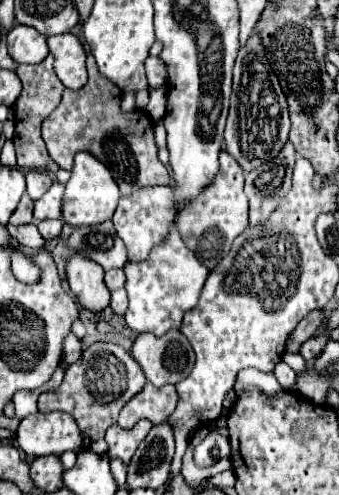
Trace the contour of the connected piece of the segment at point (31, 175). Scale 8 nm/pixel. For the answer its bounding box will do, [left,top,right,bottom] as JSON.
[27,171,53,199]

